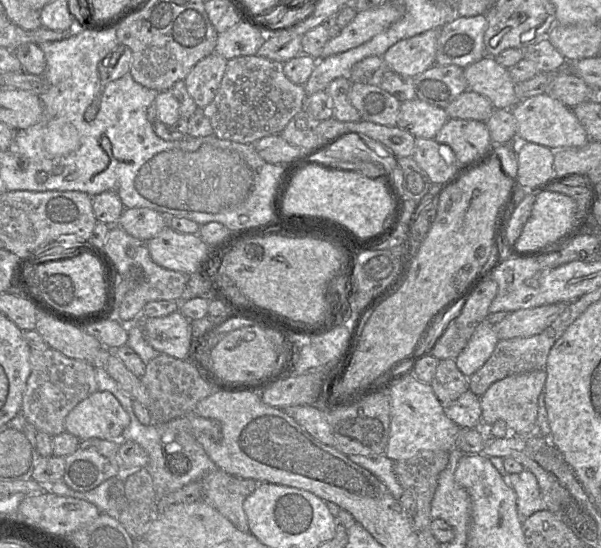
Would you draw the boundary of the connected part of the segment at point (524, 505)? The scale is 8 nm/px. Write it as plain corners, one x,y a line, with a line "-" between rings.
489,457
489,460
515,491
517,496
517,511
522,524
535,512
546,509
537,479
531,471
524,468
519,473
508,474
503,465
503,458

